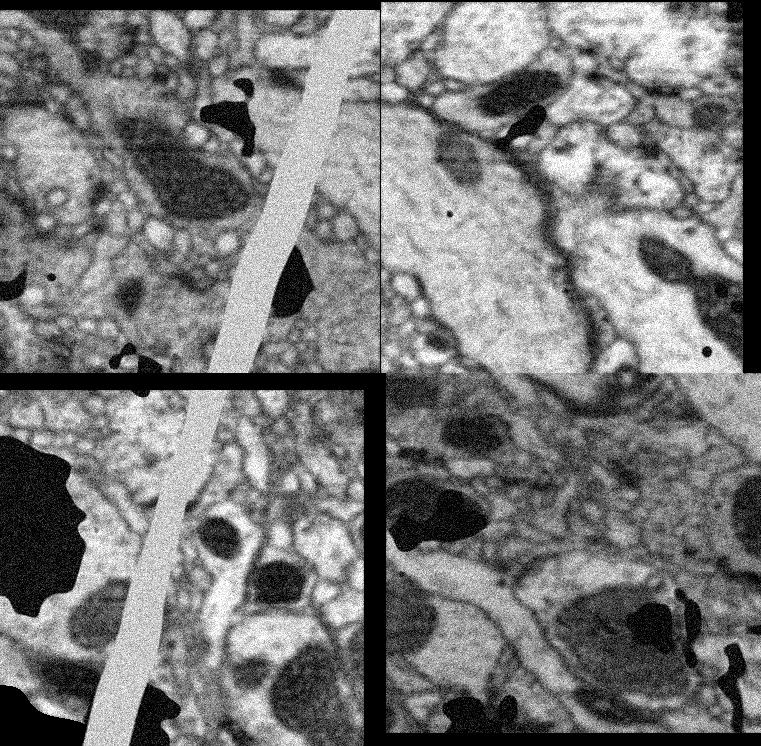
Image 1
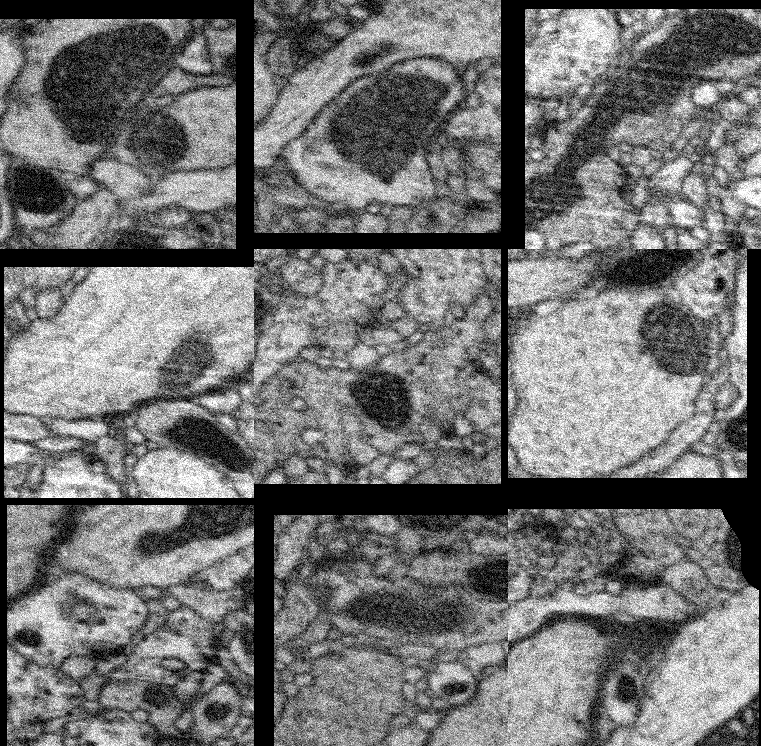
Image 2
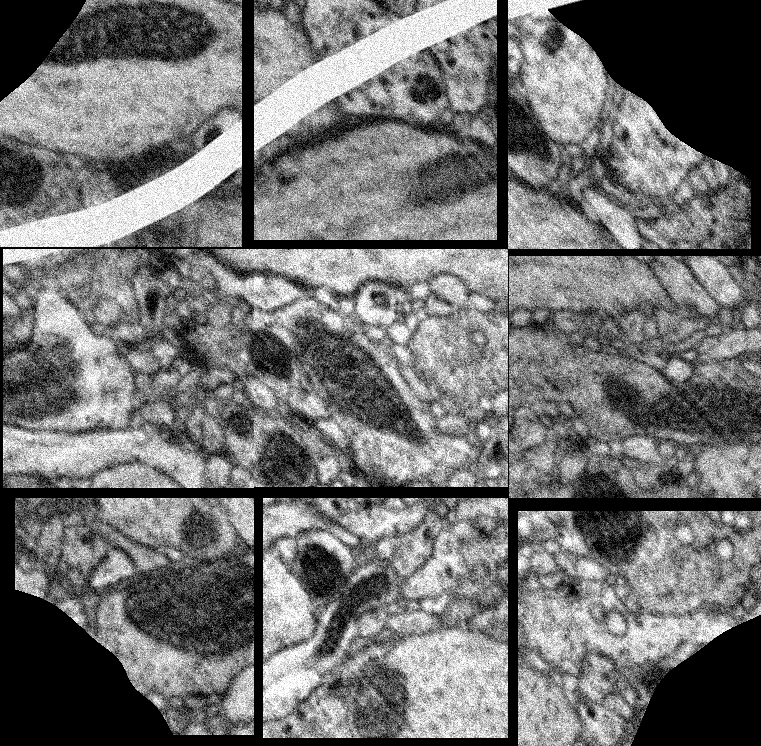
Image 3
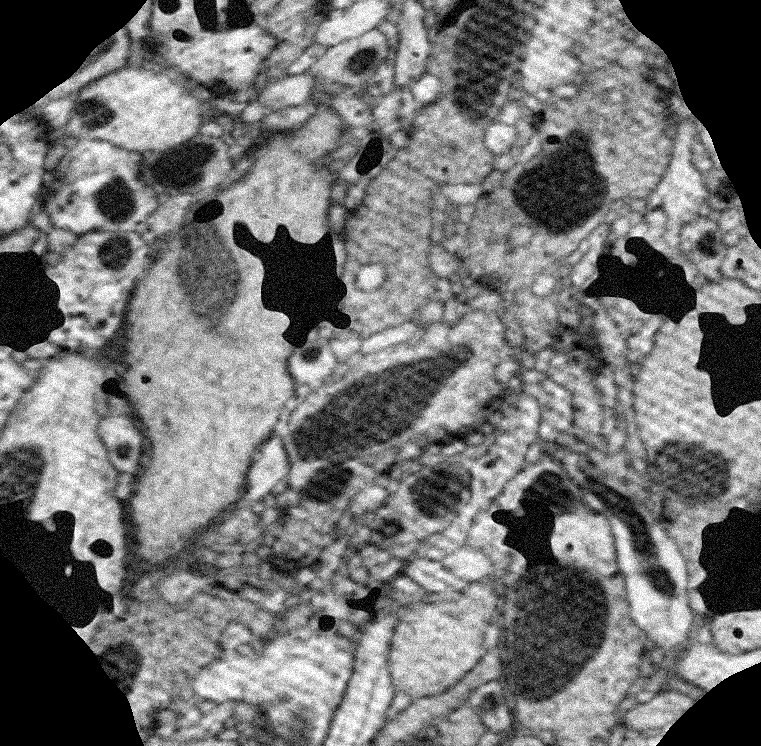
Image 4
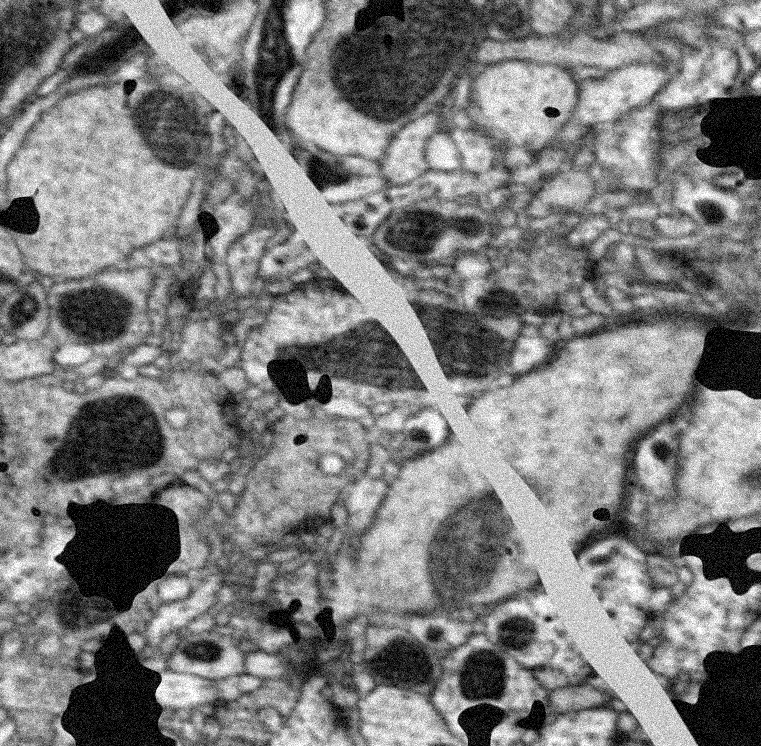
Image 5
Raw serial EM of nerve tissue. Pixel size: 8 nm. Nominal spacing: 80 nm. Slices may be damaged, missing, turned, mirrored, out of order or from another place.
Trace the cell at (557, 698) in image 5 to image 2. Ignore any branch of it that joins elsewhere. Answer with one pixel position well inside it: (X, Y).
(162, 704)

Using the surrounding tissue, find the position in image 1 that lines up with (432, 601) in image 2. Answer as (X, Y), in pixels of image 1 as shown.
(420, 405)

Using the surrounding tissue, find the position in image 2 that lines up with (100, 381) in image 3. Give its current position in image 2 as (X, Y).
(339, 166)

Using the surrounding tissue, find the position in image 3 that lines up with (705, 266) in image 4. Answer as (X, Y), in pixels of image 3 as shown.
(587, 685)

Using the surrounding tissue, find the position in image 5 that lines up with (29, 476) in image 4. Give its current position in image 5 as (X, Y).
(749, 471)

